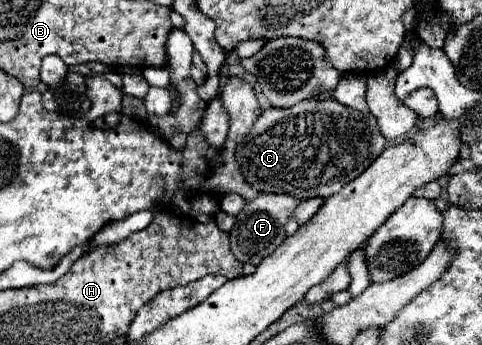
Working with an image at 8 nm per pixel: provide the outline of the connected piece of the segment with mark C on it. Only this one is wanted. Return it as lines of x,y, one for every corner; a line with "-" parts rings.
304,100
292,108
268,108
262,110
250,132
236,146
236,162
244,174
244,180
258,192
290,194
298,200
322,196
328,198
354,178
358,178
386,148
372,114
362,114
354,108
340,104
338,100

